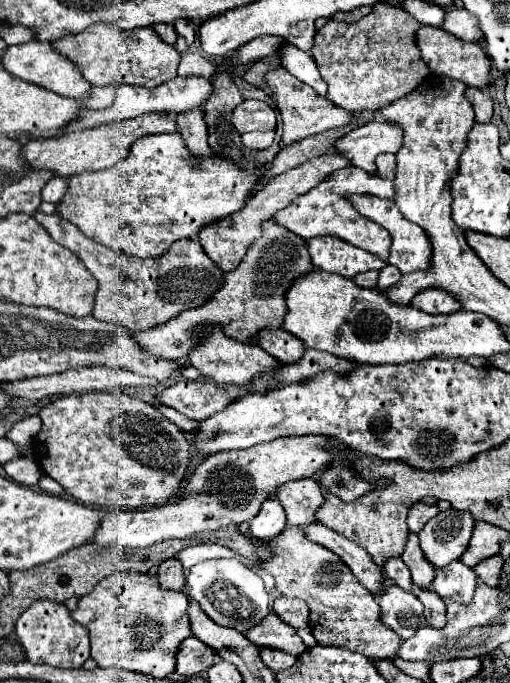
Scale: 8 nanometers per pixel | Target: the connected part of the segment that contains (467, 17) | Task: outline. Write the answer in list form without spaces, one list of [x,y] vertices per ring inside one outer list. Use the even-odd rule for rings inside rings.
[[[459,7],[447,9],[441,29],[469,43],[481,41],[481,31],[477,29],[477,17],[473,17],[467,9],[459,9]]]

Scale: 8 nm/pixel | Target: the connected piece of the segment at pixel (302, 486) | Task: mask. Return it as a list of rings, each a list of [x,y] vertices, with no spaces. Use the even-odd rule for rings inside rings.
[[[307,477],[307,479],[297,479],[285,485],[279,485],[275,491],[275,497],[283,505],[289,525],[317,523],[315,513],[321,507],[323,491],[319,489],[315,479]]]

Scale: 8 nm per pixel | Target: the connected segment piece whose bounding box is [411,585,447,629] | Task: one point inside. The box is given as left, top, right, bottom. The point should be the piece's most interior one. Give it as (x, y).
(435, 609)

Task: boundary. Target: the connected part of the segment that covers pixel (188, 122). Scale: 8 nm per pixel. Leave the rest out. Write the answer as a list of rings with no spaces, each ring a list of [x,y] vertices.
[[[189,109],[183,113],[177,113],[177,131],[185,139],[185,145],[195,157],[211,155],[209,143],[207,143],[207,125],[203,121],[201,109]]]

